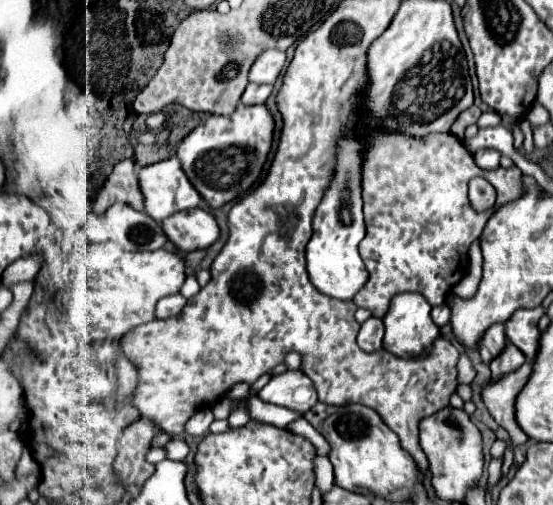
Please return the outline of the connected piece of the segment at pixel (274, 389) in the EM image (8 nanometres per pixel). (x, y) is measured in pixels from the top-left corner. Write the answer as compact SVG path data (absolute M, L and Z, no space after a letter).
M286 371L282 375L274 375L268 385L258 393L258 397L266 403L282 405L300 413L306 413L316 405L316 389L308 375L302 371Z

